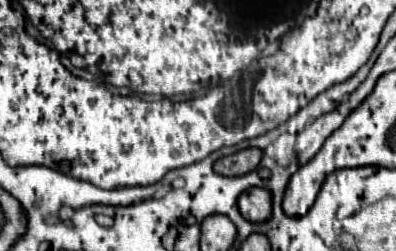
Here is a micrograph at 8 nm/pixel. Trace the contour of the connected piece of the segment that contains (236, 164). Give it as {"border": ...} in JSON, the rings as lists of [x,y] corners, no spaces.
{"border":[[[246,148],[246,150],[240,150],[236,154],[216,160],[214,172],[222,174],[222,176],[242,176],[246,172],[252,172],[258,166],[260,158],[262,158],[260,148]]]}

